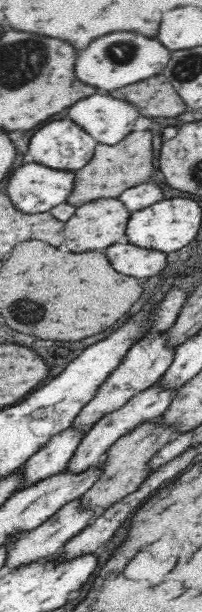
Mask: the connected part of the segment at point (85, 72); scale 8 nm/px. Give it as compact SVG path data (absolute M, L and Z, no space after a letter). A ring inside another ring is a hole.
M117 32L95 40L87 46L87 50L79 52L75 62L75 76L81 84L87 84L103 92L111 92L163 72L167 62L169 52L157 40L149 40L131 32Z

